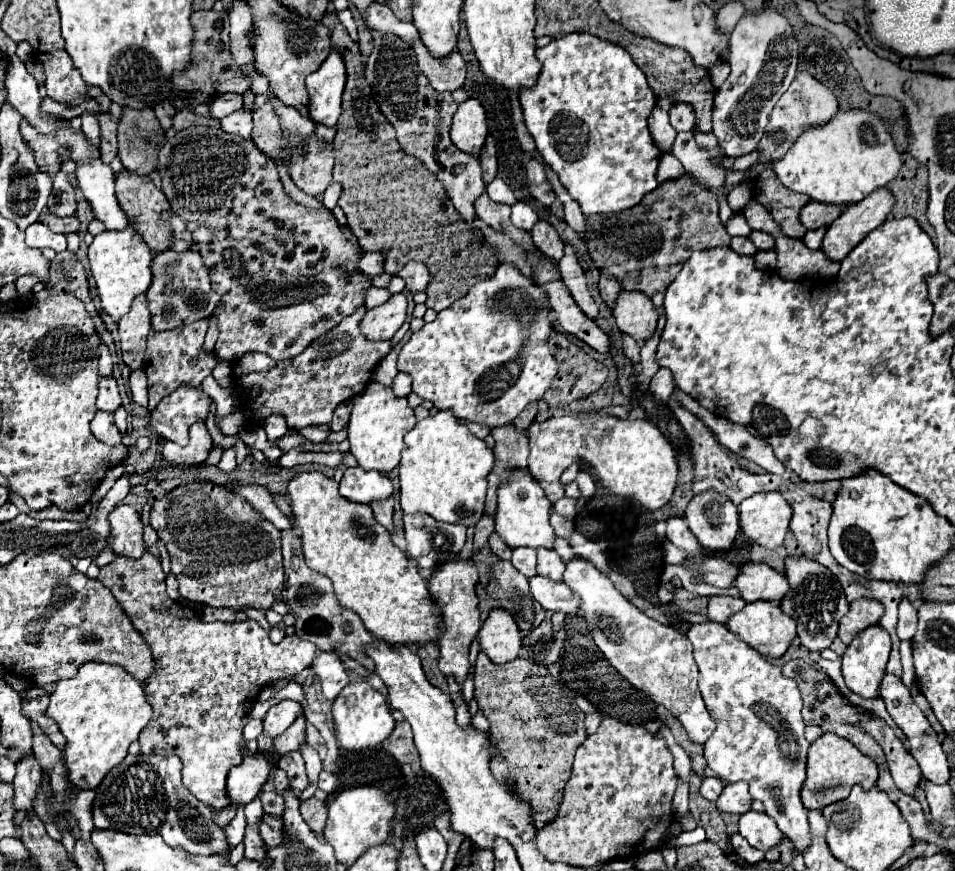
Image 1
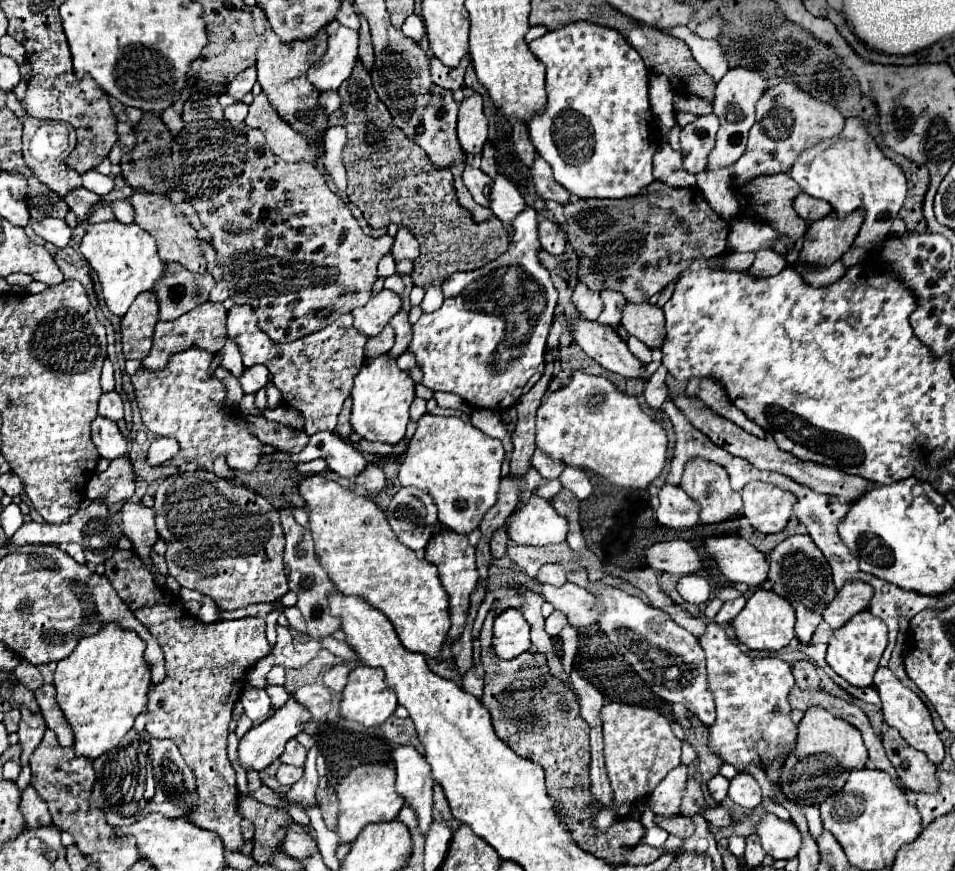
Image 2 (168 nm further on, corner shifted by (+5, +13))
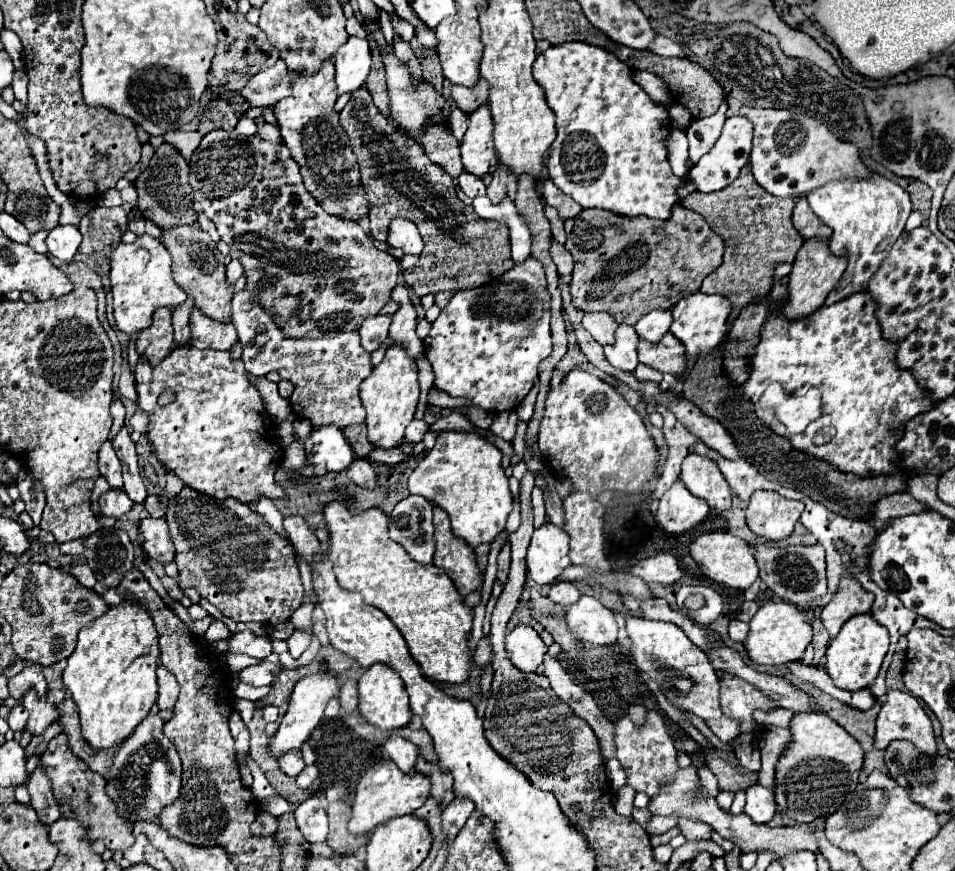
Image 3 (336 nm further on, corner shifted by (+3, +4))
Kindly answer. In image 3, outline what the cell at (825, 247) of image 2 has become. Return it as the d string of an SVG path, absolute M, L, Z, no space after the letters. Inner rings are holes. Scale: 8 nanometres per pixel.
M806 240L792 264L792 272L790 272L790 280L788 280L788 302L782 310L784 316L788 320L800 320L800 318L806 318L812 312L816 312L816 308L820 308L824 304L830 290L834 290L838 286L844 270L846 270L846 262L842 260L842 256L834 256L828 250L826 240Z

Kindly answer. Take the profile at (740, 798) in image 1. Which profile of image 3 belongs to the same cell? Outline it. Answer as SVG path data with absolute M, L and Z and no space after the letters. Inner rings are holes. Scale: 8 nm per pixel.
M754 784L746 790L746 808L744 812L756 822L756 824L768 824L774 814L778 812L778 806L776 806L776 800L774 800L774 792L760 786L760 784Z

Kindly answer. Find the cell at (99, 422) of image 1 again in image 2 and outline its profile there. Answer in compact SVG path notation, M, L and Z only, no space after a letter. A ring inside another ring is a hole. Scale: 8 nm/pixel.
M100 415L92 421L92 441L100 457L110 459L110 461L126 455L126 449L128 449L128 441L120 433L118 425L112 419L100 417Z

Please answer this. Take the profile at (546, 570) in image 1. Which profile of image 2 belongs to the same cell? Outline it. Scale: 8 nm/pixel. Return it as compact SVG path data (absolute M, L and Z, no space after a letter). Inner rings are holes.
M546 563L542 565L542 569L538 571L536 577L540 583L552 583L552 585L564 585L566 583L566 575L564 575L564 567L560 567L560 563Z

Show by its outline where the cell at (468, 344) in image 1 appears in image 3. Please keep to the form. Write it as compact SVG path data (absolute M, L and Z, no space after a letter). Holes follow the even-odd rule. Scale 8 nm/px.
M530 258L526 264L516 264L510 272L502 274L494 282L456 292L438 320L432 324L430 336L424 340L426 358L430 360L436 380L434 386L454 398L468 398L474 406L486 412L516 410L524 396L538 380L538 364L550 356L550 294L546 292L546 276L542 264Z

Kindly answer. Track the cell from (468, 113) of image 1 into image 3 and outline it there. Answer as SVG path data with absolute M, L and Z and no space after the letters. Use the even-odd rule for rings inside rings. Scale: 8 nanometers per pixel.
M488 106L478 108L474 114L468 116L468 120L470 124L460 146L462 164L466 172L484 178L494 160L494 142L492 142L494 122L490 108Z

